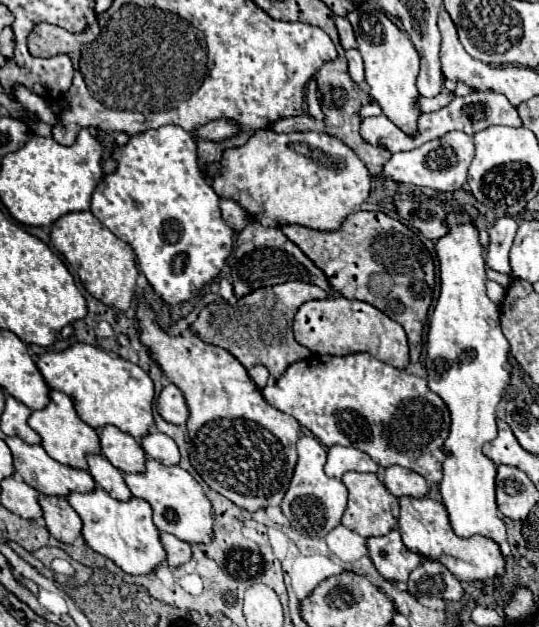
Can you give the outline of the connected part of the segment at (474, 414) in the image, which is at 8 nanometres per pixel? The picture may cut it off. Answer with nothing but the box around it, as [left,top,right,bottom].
[427,204,511,558]

